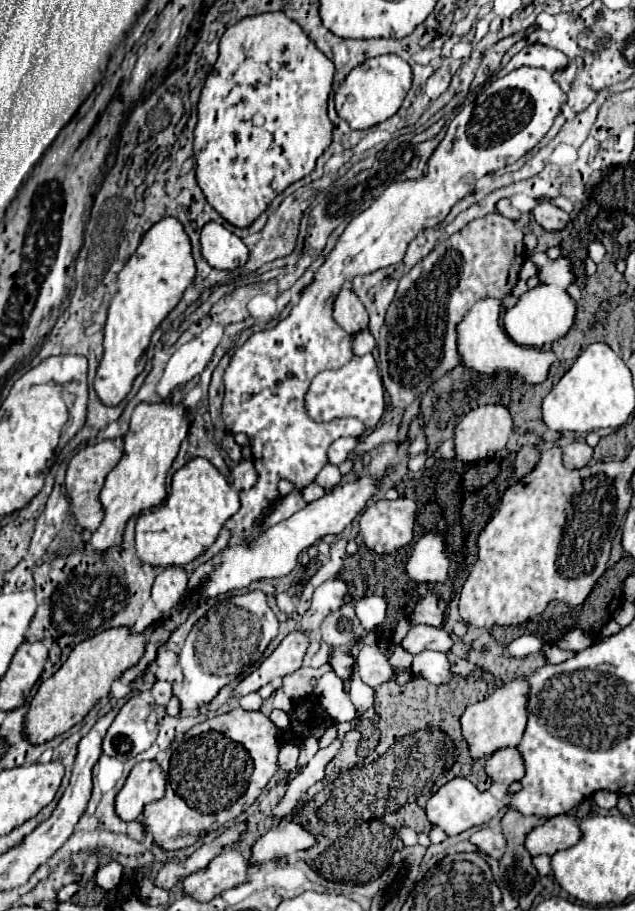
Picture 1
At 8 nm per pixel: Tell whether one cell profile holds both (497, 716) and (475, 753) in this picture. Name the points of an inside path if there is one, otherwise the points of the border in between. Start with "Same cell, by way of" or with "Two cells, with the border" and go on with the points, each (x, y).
Same cell, by way of (487, 733)

